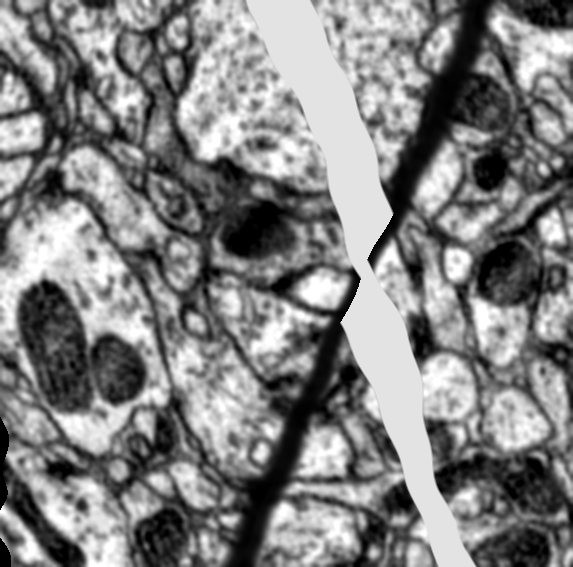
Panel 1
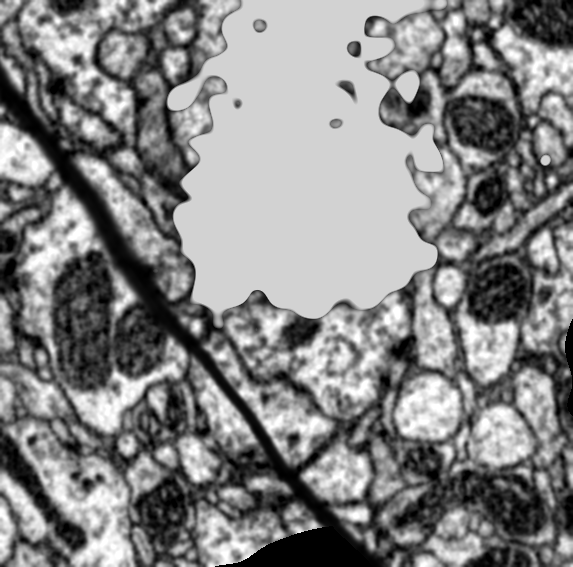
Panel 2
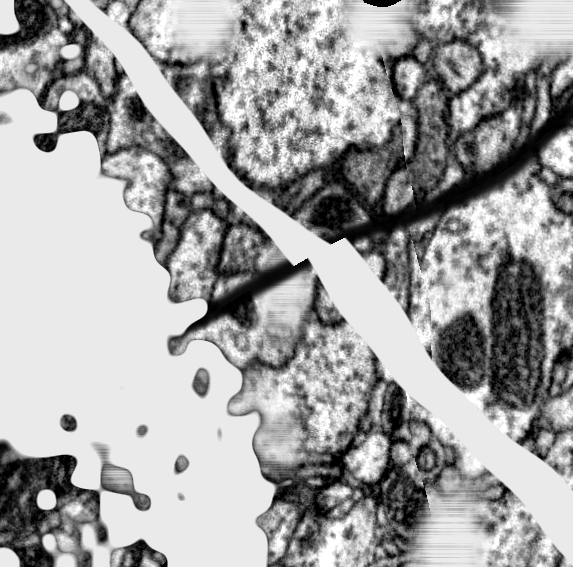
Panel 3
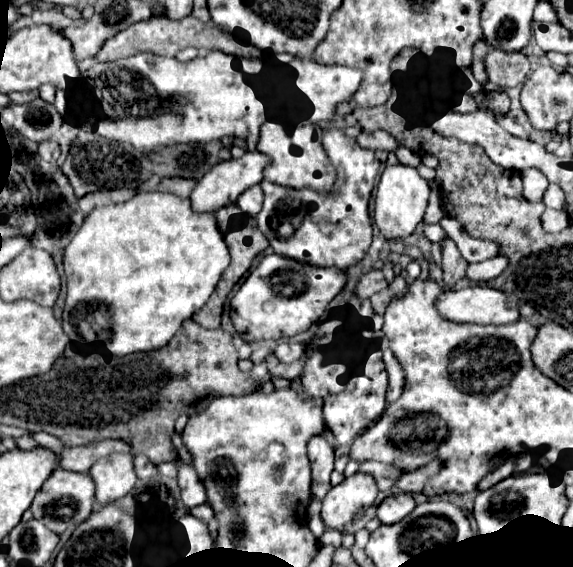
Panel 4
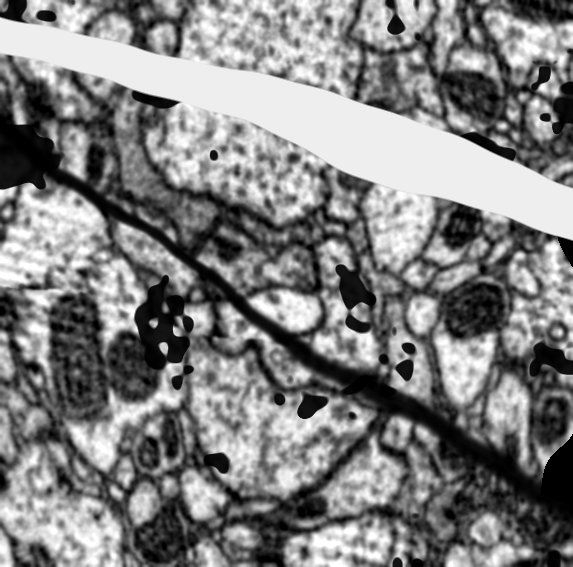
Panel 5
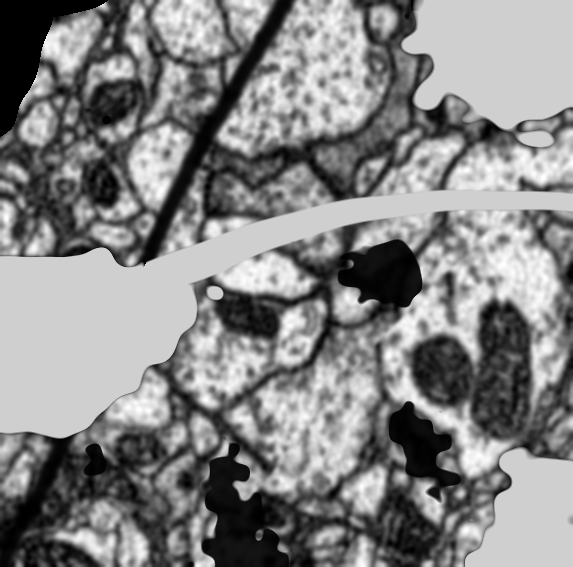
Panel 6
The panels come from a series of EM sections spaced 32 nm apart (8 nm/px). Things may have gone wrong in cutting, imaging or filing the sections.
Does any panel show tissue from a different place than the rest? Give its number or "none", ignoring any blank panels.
4

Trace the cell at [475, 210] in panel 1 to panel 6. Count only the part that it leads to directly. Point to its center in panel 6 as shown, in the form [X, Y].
[146, 225]

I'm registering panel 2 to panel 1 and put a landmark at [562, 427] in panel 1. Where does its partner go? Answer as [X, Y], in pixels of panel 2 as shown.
[547, 442]

